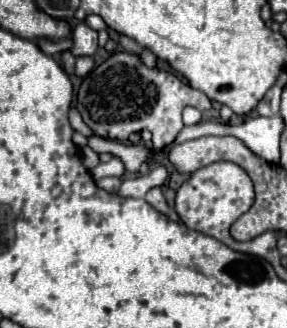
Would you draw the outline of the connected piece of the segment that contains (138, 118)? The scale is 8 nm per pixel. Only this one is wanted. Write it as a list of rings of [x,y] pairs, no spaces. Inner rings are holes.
[[[131,52],[111,54],[111,58],[85,76],[77,94],[77,110],[97,136],[125,142],[133,132],[151,130],[155,152],[161,152],[163,146],[173,142],[183,128],[181,110],[185,106],[209,110],[211,100],[201,90],[187,86],[175,74],[159,66],[147,68],[143,60]]]

